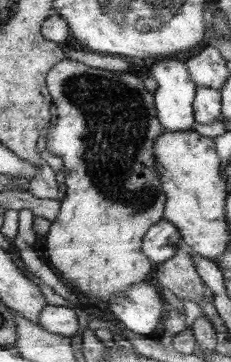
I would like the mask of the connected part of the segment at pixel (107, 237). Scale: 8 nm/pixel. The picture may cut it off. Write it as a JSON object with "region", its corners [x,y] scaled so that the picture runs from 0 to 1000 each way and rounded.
{"region":[[[286,157],[212,199],[208,235],[216,254],[229,257],[234,293],[247,298],[238,318],[247,340],[203,370],[195,392],[216,425],[268,436],[277,503],[290,519],[273,539],[277,552],[260,555],[251,602],[221,613],[225,624],[216,624],[208,646],[199,646],[199,691],[208,691],[212,707],[208,732],[268,776],[312,793],[333,809],[364,807],[364,812],[381,812],[407,829],[446,829],[472,837],[472,829],[498,818],[541,815],[541,807],[558,804],[576,785],[610,782],[641,771],[641,757],[658,751],[658,721],[628,707],[615,674],[628,652],[645,644],[645,633],[710,602],[714,564],[723,561],[719,541],[701,536],[697,497],[680,478],[680,445],[667,431],[667,401],[680,392],[680,381],[706,367],[710,348],[680,323],[667,257],[645,254],[623,240],[623,224],[589,204],[563,204],[554,196],[485,199],[437,188],[398,188],[355,169]]]}

